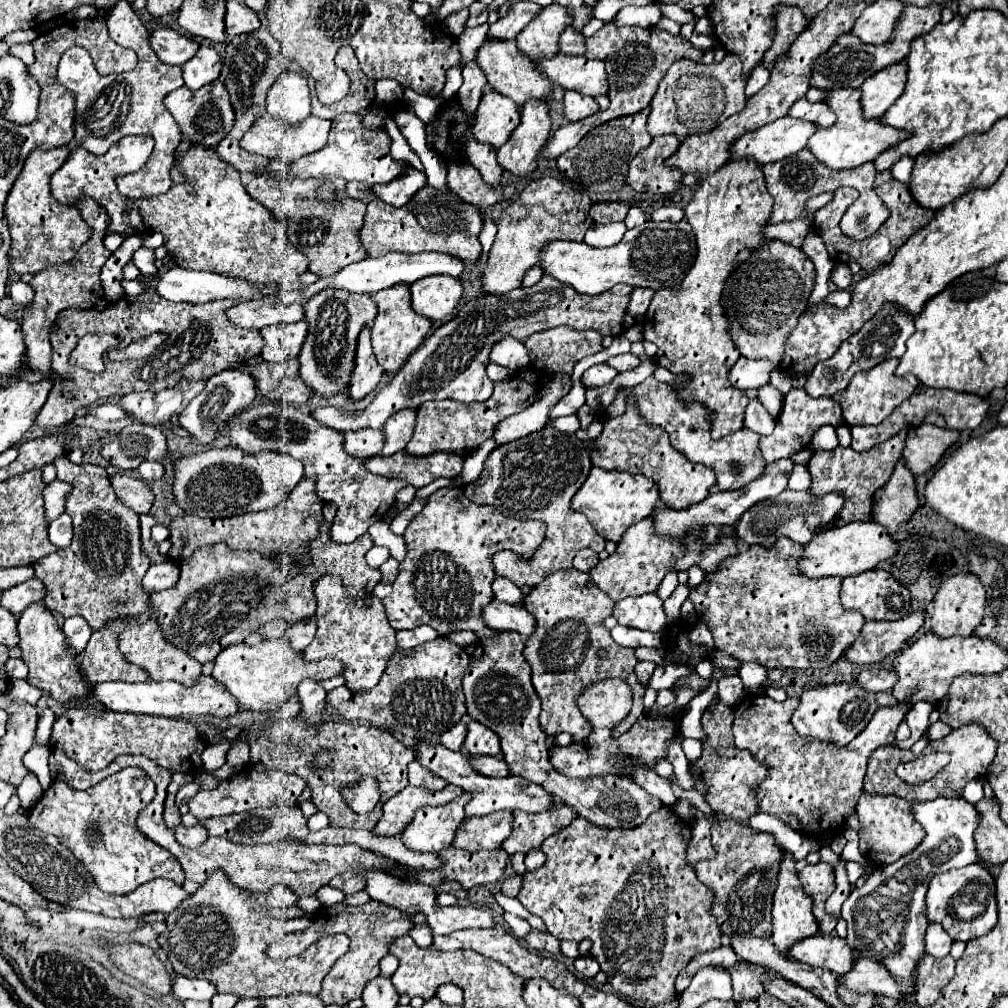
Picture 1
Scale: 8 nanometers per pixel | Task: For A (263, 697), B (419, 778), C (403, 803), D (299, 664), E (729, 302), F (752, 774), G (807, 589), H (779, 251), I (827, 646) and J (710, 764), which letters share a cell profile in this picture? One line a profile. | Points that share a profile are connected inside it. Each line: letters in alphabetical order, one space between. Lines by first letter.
A D
B
C
E H
F J
G I

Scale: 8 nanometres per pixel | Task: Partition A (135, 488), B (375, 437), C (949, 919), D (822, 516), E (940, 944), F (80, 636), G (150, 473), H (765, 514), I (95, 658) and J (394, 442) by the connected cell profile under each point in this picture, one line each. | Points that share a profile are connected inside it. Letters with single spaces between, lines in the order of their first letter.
A
B
C
D H
E
F
G
I
J

